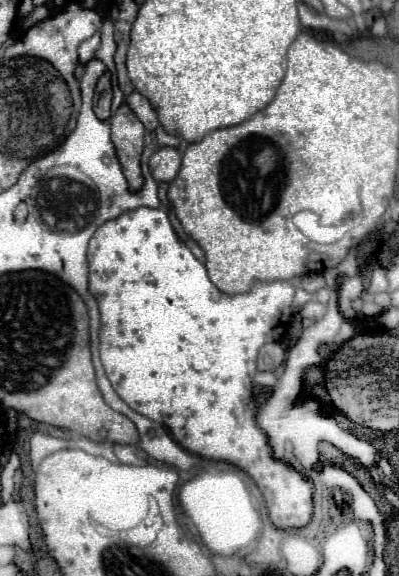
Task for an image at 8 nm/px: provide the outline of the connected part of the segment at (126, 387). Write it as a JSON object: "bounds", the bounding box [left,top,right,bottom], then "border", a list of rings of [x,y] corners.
{"bounds":[87,208,313,528],"border":[[[137,208],[131,212],[121,214],[115,220],[105,222],[91,238],[89,242],[89,250],[87,250],[87,262],[89,262],[89,292],[95,296],[97,304],[99,304],[99,312],[101,312],[101,330],[99,330],[99,352],[101,352],[101,362],[105,368],[105,374],[113,386],[113,390],[119,394],[119,398],[123,402],[127,402],[135,412],[167,426],[173,439],[193,454],[199,454],[203,458],[210,460],[223,460],[223,462],[231,462],[235,466],[239,466],[241,470],[245,470],[257,484],[259,490],[265,496],[267,508],[269,508],[269,516],[271,522],[277,528],[301,528],[311,520],[313,514],[313,502],[311,502],[311,494],[313,494],[313,484],[309,480],[305,480],[297,470],[293,470],[291,466],[287,466],[285,462],[273,460],[271,458],[271,448],[267,444],[267,436],[261,432],[261,428],[255,424],[255,406],[251,406],[251,394],[253,394],[253,376],[257,372],[255,368],[255,360],[257,360],[257,352],[265,342],[271,340],[279,340],[279,328],[283,328],[283,318],[289,322],[291,314],[293,314],[293,294],[295,288],[289,282],[257,282],[253,286],[253,292],[245,292],[245,294],[237,294],[237,296],[227,296],[223,292],[219,292],[209,276],[205,266],[191,254],[191,250],[177,238],[177,234],[173,232],[173,226],[167,218],[167,214],[159,208]]]}

